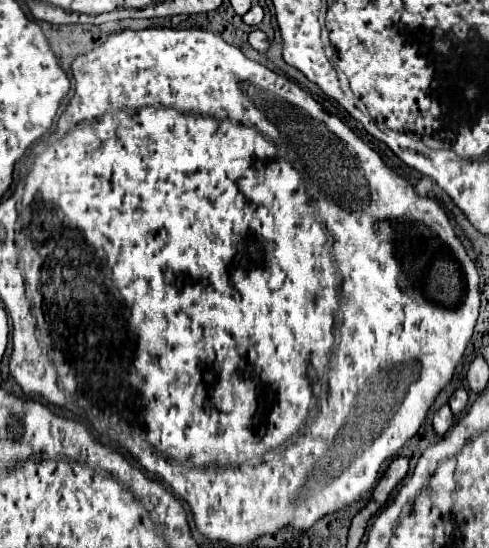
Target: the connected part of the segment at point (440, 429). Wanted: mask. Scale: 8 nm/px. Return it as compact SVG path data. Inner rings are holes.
M442 405L436 413L434 413L434 419L432 419L432 425L434 425L434 431L438 435L444 435L450 427L452 427L452 421L454 421L454 415L450 411L448 405Z

